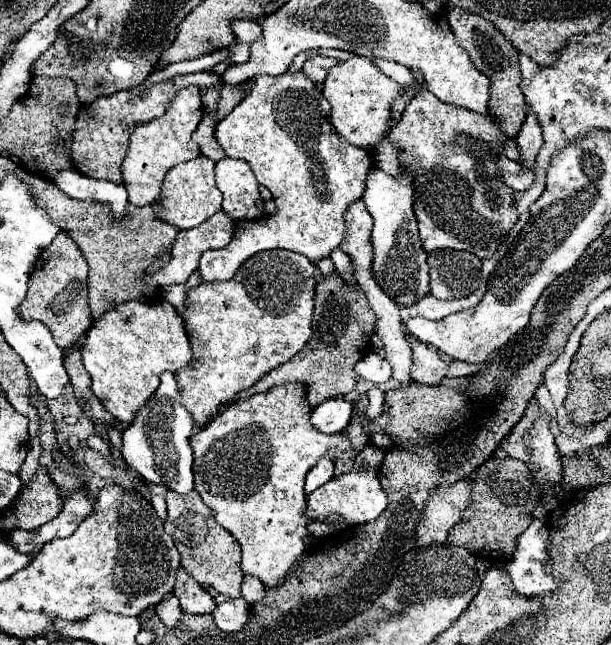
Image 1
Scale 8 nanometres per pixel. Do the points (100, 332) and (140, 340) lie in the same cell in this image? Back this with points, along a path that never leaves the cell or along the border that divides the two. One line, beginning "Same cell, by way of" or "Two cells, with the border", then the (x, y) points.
Same cell, by way of (140, 342)

